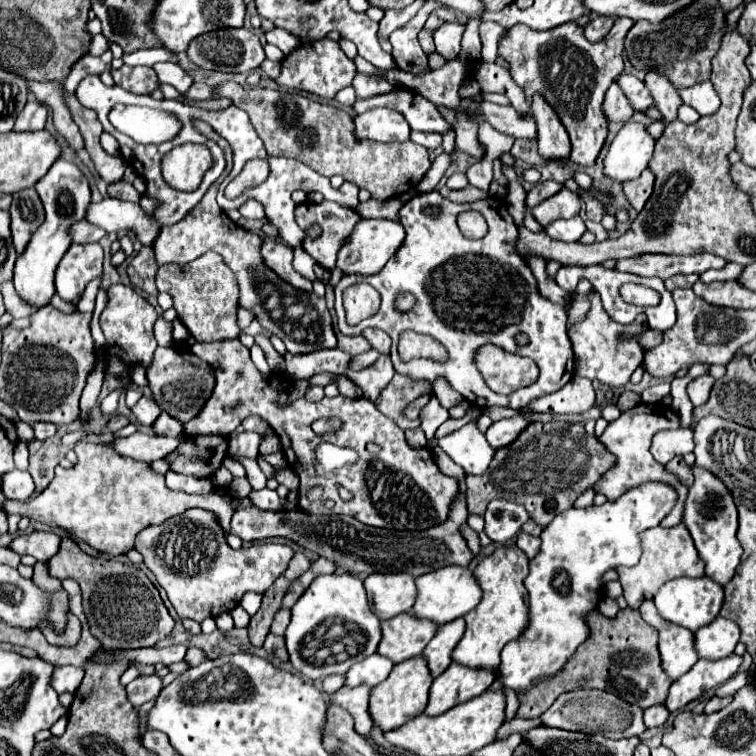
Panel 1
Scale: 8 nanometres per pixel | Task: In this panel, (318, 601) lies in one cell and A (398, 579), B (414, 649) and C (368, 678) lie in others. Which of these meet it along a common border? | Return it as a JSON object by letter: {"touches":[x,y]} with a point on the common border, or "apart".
{"A":{"touches":[368,603]},"B":{"touches":[380,637]},"C":{"touches":[359,660]}}

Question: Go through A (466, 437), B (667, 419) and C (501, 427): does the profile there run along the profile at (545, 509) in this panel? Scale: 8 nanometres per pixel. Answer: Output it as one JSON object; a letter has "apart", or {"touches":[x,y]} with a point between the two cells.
{"A":{"touches":[486,469]},"B":{"touches":[610,454]},"C":{"touches":[515,440]}}

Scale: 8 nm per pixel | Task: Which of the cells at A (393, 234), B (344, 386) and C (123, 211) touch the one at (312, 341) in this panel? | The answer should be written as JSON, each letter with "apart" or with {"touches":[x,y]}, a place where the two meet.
{"A":"apart","B":"apart","C":{"touches":[156,237]}}

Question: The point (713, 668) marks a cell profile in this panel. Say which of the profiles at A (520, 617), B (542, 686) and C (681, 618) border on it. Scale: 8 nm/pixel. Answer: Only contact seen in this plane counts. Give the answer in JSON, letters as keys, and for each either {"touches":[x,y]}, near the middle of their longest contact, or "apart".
{"A":"apart","B":{"touches":[668,691]},"C":"apart"}

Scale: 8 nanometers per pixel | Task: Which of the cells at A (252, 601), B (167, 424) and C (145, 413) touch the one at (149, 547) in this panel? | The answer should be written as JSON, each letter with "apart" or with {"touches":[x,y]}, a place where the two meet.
{"A":{"touches":[247,592]},"B":"apart","C":"apart"}

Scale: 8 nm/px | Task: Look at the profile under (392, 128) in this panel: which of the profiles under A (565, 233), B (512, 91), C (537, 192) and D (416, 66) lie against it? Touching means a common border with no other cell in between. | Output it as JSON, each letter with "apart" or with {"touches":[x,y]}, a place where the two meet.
{"A":"apart","B":"apart","C":"apart","D":"apart"}

